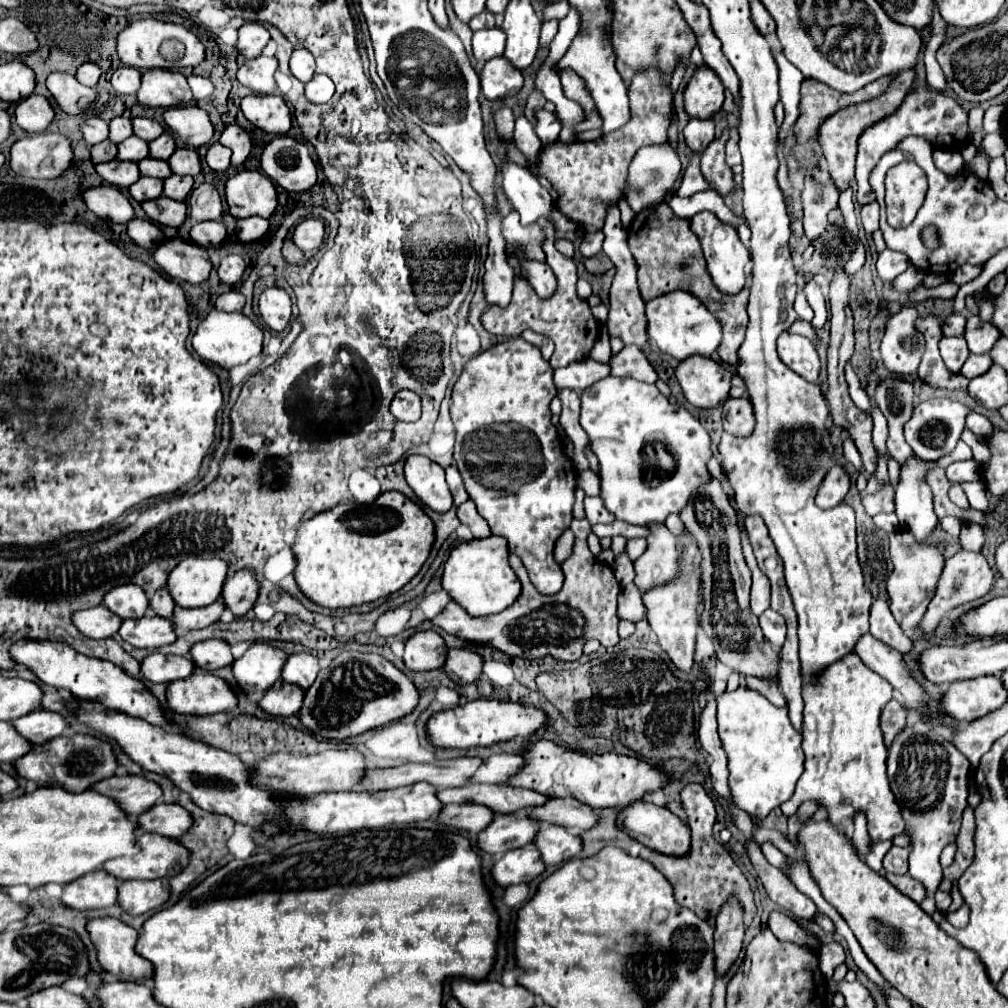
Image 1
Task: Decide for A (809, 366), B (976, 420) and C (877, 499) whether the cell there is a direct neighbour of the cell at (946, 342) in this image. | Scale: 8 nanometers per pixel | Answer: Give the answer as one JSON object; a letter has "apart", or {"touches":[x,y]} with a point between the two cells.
{"A":"apart","B":"apart","C":"apart"}

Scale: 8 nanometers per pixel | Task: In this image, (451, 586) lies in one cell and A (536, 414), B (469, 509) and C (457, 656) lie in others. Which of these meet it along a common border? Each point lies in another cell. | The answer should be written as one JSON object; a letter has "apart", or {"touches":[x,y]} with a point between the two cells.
{"A":{"touches":[505,540]},"B":{"touches":[483,537]},"C":"apart"}

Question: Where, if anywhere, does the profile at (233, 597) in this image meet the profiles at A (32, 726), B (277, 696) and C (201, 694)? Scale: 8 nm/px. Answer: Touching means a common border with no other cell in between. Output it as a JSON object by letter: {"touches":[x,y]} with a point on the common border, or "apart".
{"A":"apart","B":"apart","C":"apart"}

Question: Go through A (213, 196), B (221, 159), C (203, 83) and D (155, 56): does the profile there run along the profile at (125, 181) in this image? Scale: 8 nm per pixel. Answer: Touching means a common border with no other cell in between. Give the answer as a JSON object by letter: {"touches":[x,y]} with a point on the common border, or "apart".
{"A":"apart","B":"apart","C":"apart","D":"apart"}

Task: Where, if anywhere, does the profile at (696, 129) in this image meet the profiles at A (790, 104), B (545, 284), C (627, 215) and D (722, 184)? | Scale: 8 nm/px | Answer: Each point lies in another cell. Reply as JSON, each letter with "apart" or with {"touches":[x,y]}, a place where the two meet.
{"A":"apart","B":"apart","C":"apart","D":{"touches":[707,145]}}

